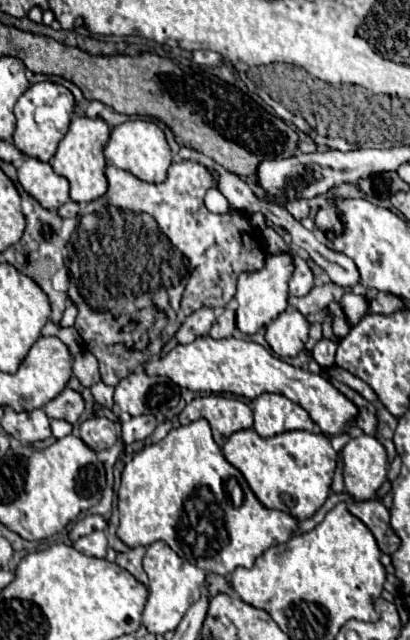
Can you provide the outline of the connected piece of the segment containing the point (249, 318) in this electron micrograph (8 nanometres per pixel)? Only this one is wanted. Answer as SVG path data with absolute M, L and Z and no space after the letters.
M286 251L274 253L266 257L265 264L260 271L241 273L237 280L236 301L240 307L236 311L236 323L240 331L250 335L256 333L260 327L266 327L288 307L288 279L292 277L294 271L292 255Z

